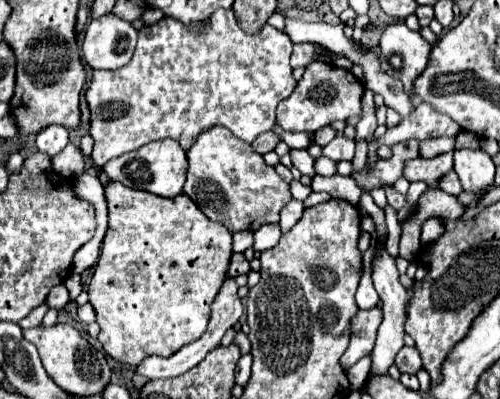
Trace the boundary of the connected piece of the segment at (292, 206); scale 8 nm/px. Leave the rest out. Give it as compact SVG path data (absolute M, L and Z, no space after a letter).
M291 200L285 208L283 208L283 212L281 212L281 230L283 232L287 232L293 224L295 224L295 220L299 220L301 218L301 214L303 214L303 202L299 202L299 200Z

